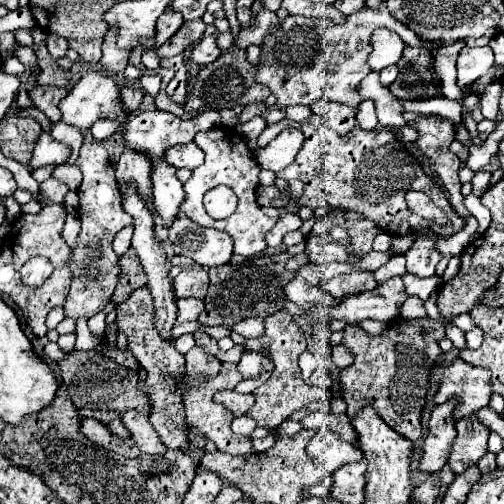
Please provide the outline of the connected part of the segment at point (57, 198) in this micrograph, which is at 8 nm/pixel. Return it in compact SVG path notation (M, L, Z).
M48 178L40 184L40 190L46 194L48 200L56 202L56 204L62 204L64 202L64 196L68 192L68 186L62 182L62 180L56 180L56 178Z

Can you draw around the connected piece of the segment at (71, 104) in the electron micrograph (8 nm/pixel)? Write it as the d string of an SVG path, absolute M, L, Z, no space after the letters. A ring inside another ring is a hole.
M104 70L86 72L60 102L62 120L80 130L90 128L96 120L102 118L116 120L122 110L124 106L118 84Z

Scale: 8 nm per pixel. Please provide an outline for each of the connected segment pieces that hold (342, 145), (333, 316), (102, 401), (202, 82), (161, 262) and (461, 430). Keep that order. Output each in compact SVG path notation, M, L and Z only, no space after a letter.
M312 114L304 122L292 122L288 118L266 126L266 130L258 138L258 146L268 146L270 140L274 140L284 128L298 128L304 134L304 146L296 154L296 160L286 166L282 172L278 172L280 180L302 180L304 182L304 194L300 196L300 206L308 206L310 210L328 208L328 206L340 206L354 210L362 214L364 218L376 222L384 232L398 236L408 234L408 206L404 194L408 190L420 190L424 192L434 204L444 210L448 222L446 224L432 224L432 230L436 234L452 234L460 228L454 224L452 208L448 208L448 200L436 194L436 186L432 186L432 180L422 172L418 166L418 160L410 158L408 148L396 138L396 134L388 128L376 128L376 130L362 130L356 126L348 136L340 138L334 130L328 128L326 120L318 114Z
M396 276L370 292L342 300L328 312L330 320L344 320L348 324L356 324L360 320L390 322L392 318L400 316L400 308L406 298L408 294L404 290L404 282L400 276Z
M74 350L70 356L62 362L58 362L62 378L68 386L68 394L72 402L78 408L90 408L90 410L114 410L122 414L124 410L138 410L142 414L150 414L152 406L146 398L146 394L140 394L138 390L138 372L116 364L114 360L104 358L102 354L88 350Z
M230 48L228 52L222 52L220 58L214 64L208 64L204 70L198 72L198 78L192 86L192 92L186 100L184 110L188 114L196 114L198 108L208 108L208 110L240 110L246 104L252 102L262 102L270 96L270 90L256 82L256 68L246 60L246 52L242 48Z
M122 186L120 190L122 190L122 208L134 218L136 228L134 228L134 236L132 236L132 248L136 250L136 256L140 258L140 262L144 266L144 272L146 272L146 278L148 278L148 288L150 288L150 294L154 298L156 330L160 332L160 336L166 342L172 342L174 336L170 334L170 330L174 326L178 308L176 308L176 296L174 296L174 282L172 282L172 276L170 276L170 262L166 258L166 252L164 252L160 240L154 234L154 218L150 214L150 210L146 208L144 200L140 198L136 186Z
M476 414L456 422L456 440L452 442L448 466L454 474L462 474L468 466L478 464L478 460L488 452L488 434L490 430L480 424Z

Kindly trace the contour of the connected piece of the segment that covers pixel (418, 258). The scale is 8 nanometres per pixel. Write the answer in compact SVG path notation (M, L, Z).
M424 226L418 234L424 234L426 238L418 238L412 246L410 252L406 252L406 268L410 274L416 276L434 276L436 264L440 262L440 252L436 250L436 234L432 234L432 230L428 226Z

